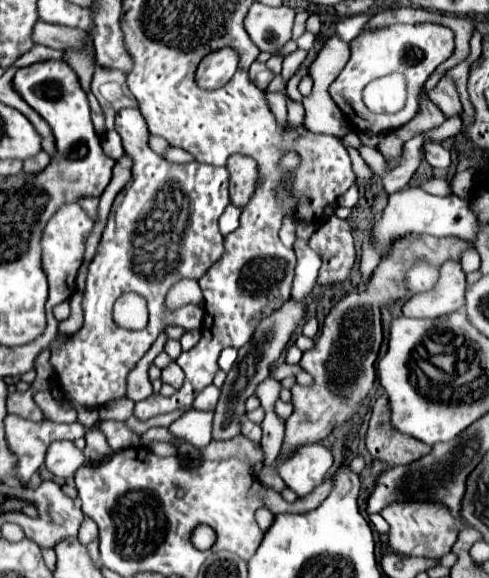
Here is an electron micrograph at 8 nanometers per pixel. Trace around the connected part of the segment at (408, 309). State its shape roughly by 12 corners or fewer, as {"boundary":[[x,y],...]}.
{"boundary":[[460,260],[440,266],[438,284],[402,306],[408,318],[440,318],[464,308]]}

